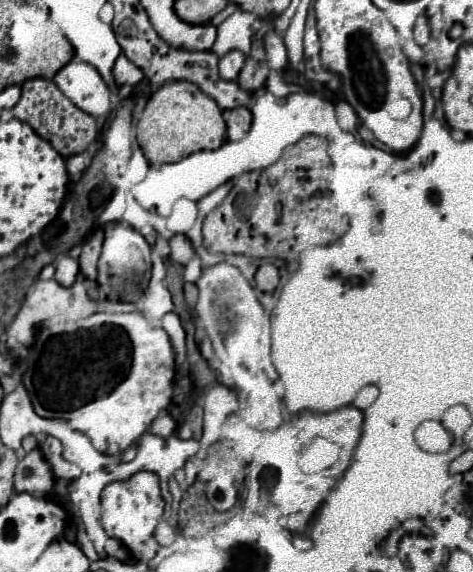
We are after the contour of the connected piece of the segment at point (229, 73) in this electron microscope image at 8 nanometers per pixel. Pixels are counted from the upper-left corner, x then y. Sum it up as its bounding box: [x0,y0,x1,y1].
[219,51,245,81]

